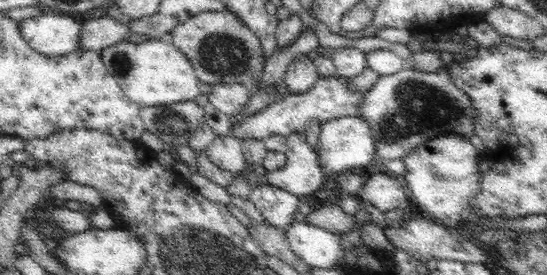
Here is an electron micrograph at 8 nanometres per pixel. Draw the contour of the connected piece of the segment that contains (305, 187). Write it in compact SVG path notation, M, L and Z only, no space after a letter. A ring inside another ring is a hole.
M304 132L290 133L284 151L287 163L275 171L265 171L265 175L257 175L254 171L243 170L233 173L248 180L251 184L269 184L284 189L298 197L311 195L325 185L326 178L322 174L315 150L307 142Z

